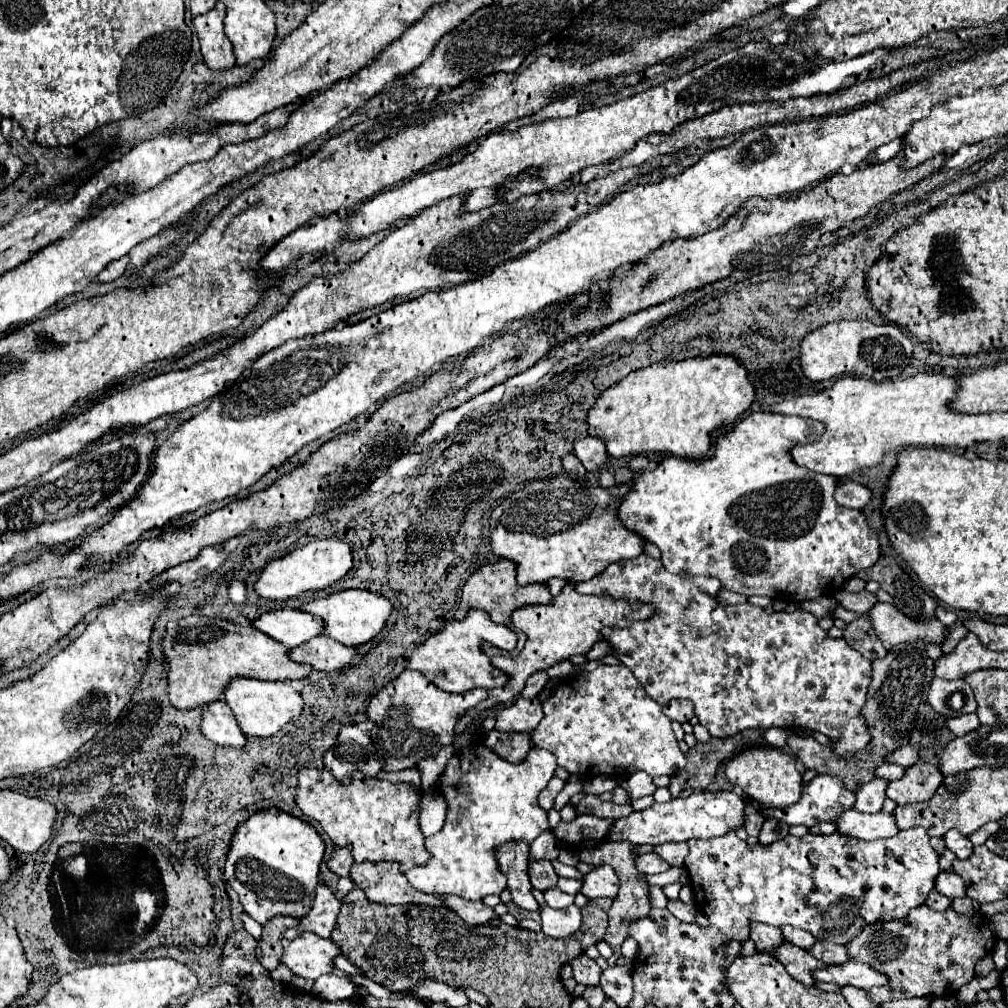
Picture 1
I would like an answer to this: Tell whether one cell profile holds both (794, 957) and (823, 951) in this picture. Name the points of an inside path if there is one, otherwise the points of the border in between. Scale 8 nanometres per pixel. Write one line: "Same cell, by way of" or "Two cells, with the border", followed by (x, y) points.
Two cells, with the border (809, 950), (809, 953), (811, 953), (811, 955), (813, 955), (815, 959), (818, 959), (819, 961), (824, 961), (828, 966)

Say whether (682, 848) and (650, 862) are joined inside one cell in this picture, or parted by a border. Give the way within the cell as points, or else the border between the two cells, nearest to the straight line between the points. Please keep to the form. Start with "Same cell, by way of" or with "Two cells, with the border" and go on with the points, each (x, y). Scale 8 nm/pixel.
Two cells, with the border (654, 852), (658, 853), (663, 859), (665, 859), (665, 861), (667, 861), (667, 863), (670, 863), (672, 866)

